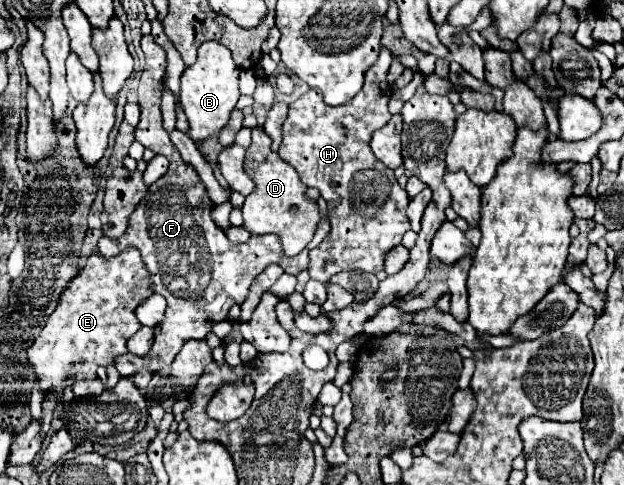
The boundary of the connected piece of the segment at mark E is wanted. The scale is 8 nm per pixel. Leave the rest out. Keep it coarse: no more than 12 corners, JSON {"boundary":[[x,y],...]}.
{"boundary":[[137,249],[99,253],[27,349],[51,387],[127,353],[153,295]]}

